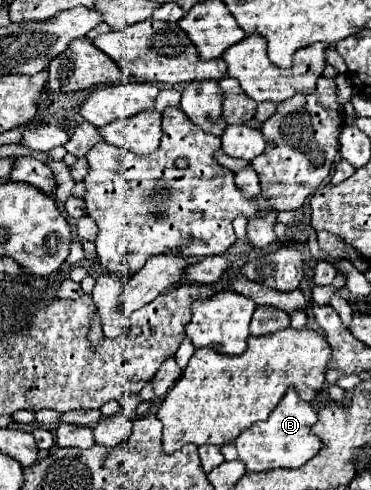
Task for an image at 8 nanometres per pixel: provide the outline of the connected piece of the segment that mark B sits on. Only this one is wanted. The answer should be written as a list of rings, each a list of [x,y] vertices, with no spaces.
[[[288,388],[284,400],[274,408],[266,422],[256,422],[242,430],[234,444],[224,444],[222,454],[226,460],[242,460],[248,472],[268,472],[274,468],[300,468],[322,448],[318,436],[312,434],[312,426],[318,422],[312,404],[298,398],[294,388]]]

